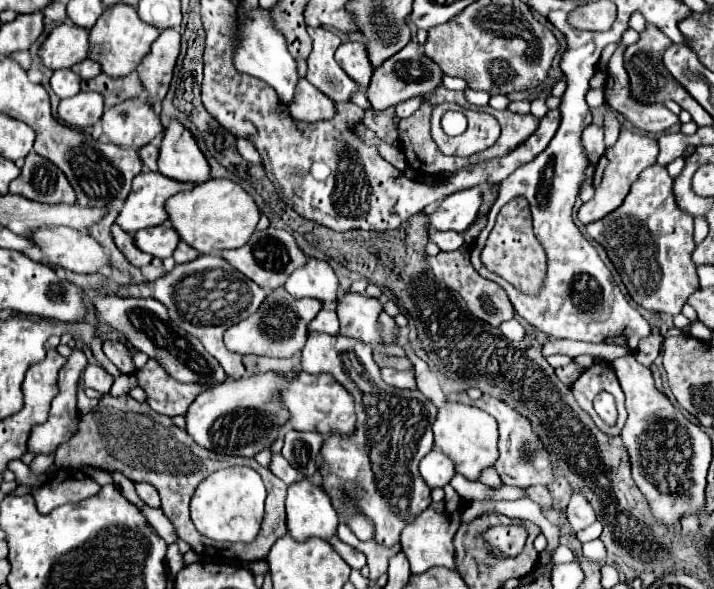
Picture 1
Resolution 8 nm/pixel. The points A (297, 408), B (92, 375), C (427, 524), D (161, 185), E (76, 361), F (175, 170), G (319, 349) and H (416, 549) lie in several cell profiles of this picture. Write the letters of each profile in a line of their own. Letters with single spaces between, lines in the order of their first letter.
A
B
C H
D
E
F
G

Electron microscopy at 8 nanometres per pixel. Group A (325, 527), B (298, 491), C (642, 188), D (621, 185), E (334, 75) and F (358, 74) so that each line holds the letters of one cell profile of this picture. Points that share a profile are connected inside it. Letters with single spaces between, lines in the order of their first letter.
A B
C
D
E
F

